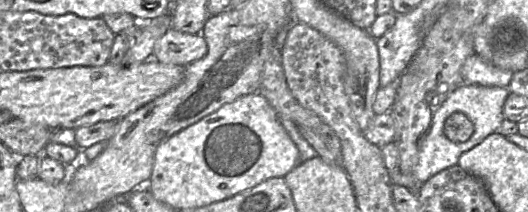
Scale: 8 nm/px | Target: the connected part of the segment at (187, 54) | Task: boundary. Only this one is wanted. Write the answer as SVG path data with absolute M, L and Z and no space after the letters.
M168 29L156 40L153 55L162 64L187 66L204 57L208 46L203 36Z

